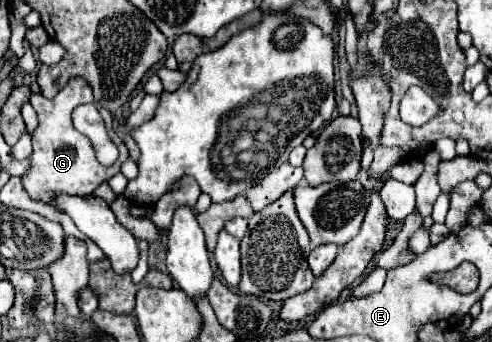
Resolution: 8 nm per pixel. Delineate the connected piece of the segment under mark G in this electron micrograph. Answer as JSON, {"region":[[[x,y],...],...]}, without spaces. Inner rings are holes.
{"region":[[[79,77],[69,79],[69,83],[53,99],[41,97],[39,93],[31,93],[29,103],[37,111],[37,119],[39,119],[39,125],[37,125],[37,129],[31,135],[33,137],[33,153],[29,157],[31,165],[29,165],[29,171],[25,171],[25,175],[21,177],[23,187],[29,193],[29,197],[33,197],[37,201],[43,201],[43,203],[49,203],[51,207],[55,207],[53,195],[57,195],[57,193],[91,195],[93,189],[99,183],[103,183],[109,177],[113,177],[119,171],[119,167],[123,165],[123,161],[129,157],[125,143],[113,131],[113,119],[111,119],[111,113],[107,109],[99,107],[99,113],[101,113],[101,117],[105,121],[105,127],[107,127],[111,139],[119,147],[119,159],[117,159],[117,163],[113,167],[103,167],[95,159],[95,151],[93,151],[89,139],[85,135],[81,135],[73,127],[73,123],[71,123],[71,111],[77,105],[81,105],[81,103],[95,103],[91,87],[85,83],[85,79],[79,79]]]}

